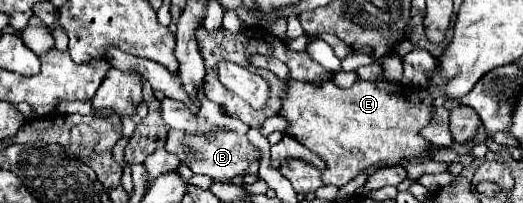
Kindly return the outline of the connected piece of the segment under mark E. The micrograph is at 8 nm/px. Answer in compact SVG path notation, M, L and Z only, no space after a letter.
M267 57L267 69L287 83L277 113L289 123L285 133L325 161L327 167L321 171L321 179L327 185L343 187L371 165L397 165L401 159L413 161L433 149L419 135L433 117L433 95L427 89L411 89L391 81L355 81L349 89L327 81L315 87L309 81L291 79L289 69L279 59L271 63L271 57Z

